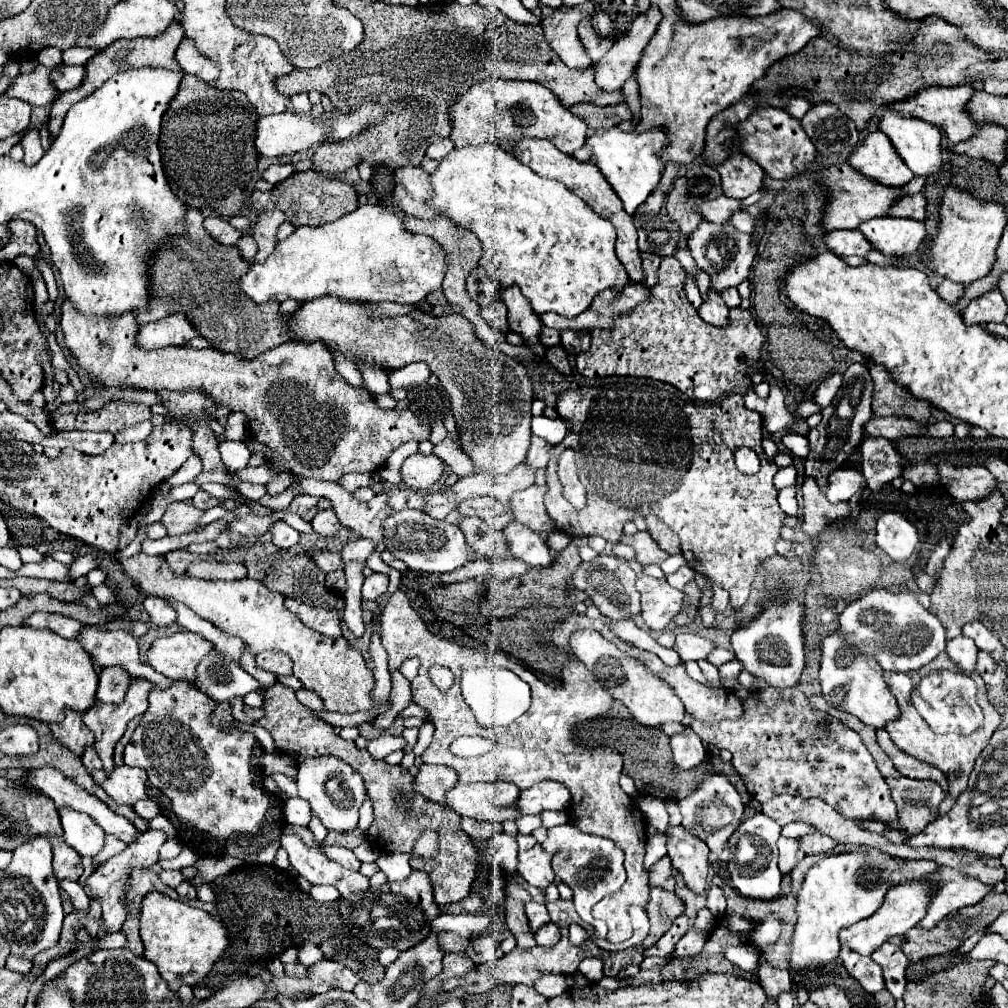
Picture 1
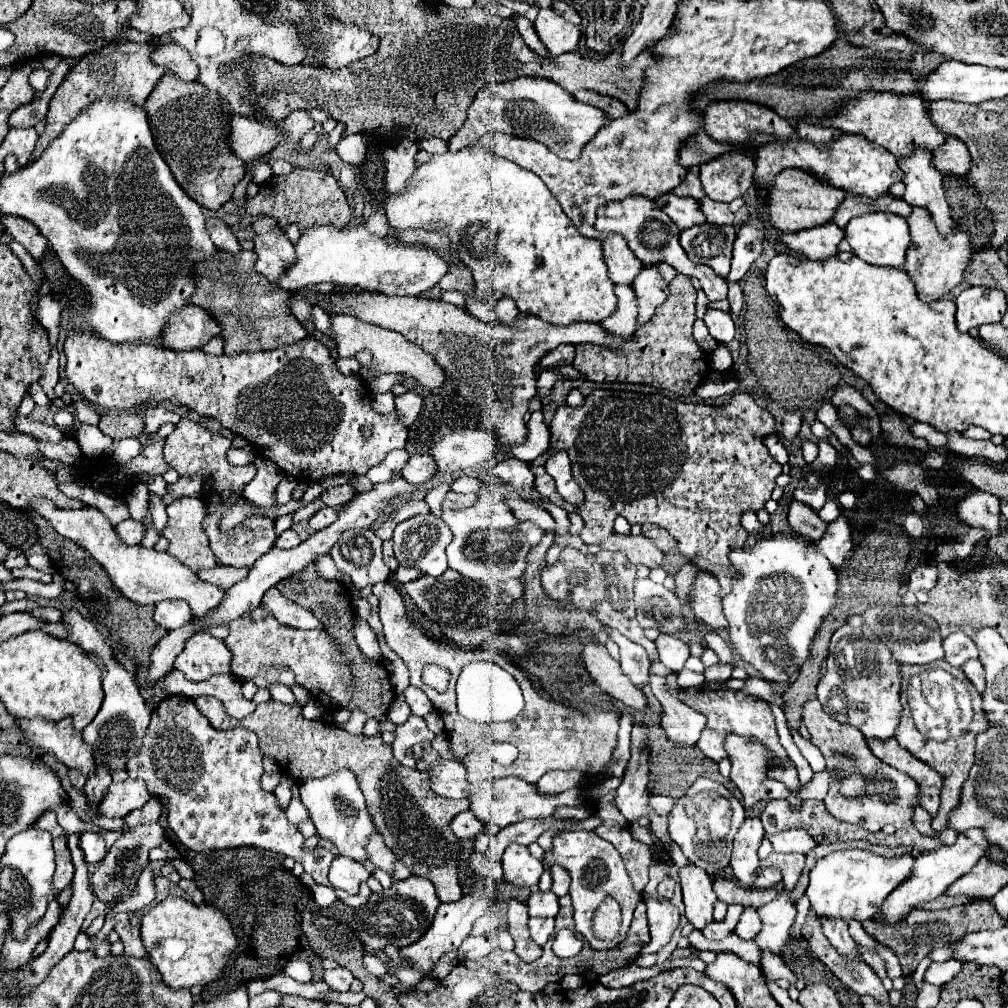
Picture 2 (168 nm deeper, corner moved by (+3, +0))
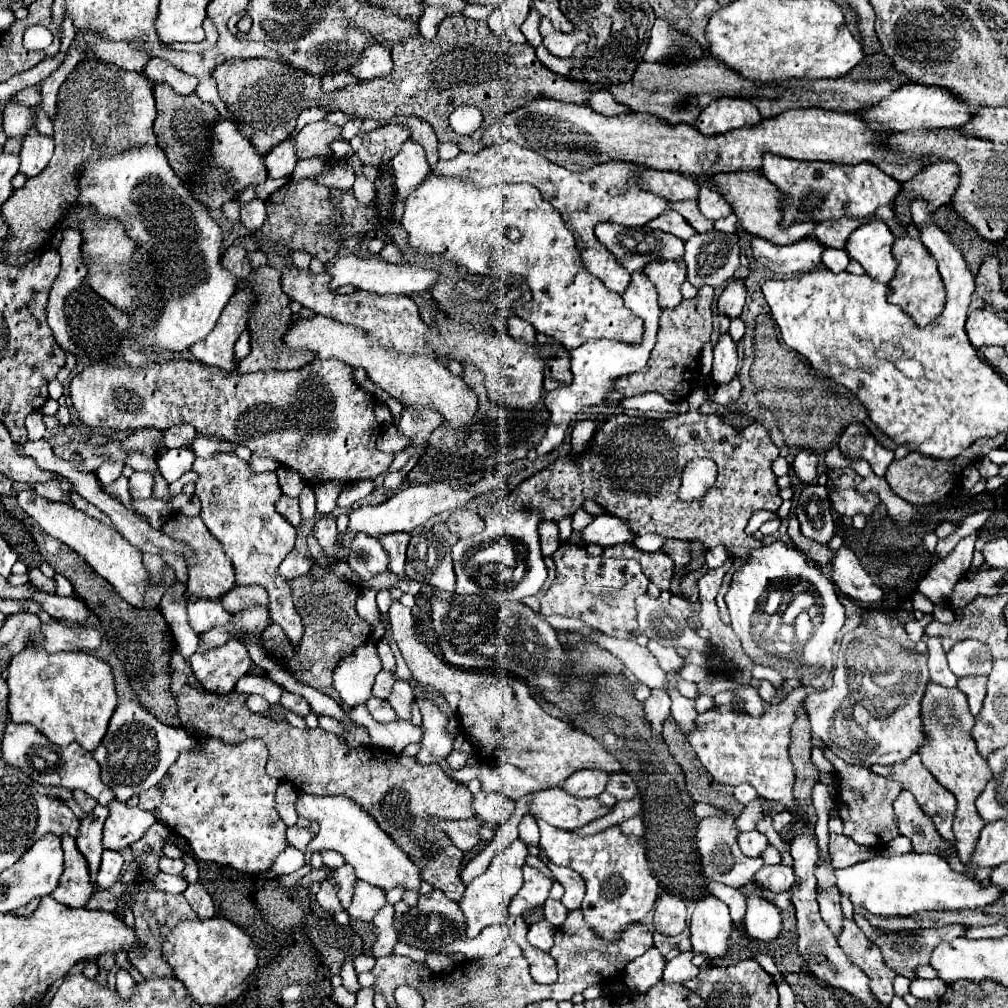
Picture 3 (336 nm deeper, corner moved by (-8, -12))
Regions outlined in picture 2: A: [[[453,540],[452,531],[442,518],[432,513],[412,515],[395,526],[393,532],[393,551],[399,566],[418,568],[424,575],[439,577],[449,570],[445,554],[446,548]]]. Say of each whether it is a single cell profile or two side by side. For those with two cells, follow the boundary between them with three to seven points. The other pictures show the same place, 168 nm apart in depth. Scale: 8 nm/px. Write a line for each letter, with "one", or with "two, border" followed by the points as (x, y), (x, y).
A: one

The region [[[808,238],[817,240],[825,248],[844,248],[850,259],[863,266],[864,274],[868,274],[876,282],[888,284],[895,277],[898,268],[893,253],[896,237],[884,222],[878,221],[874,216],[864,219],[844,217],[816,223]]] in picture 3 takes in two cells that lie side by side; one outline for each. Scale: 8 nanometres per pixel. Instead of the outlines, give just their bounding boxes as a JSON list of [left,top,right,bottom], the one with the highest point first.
[[808,217,875,249],[845,219,898,284]]

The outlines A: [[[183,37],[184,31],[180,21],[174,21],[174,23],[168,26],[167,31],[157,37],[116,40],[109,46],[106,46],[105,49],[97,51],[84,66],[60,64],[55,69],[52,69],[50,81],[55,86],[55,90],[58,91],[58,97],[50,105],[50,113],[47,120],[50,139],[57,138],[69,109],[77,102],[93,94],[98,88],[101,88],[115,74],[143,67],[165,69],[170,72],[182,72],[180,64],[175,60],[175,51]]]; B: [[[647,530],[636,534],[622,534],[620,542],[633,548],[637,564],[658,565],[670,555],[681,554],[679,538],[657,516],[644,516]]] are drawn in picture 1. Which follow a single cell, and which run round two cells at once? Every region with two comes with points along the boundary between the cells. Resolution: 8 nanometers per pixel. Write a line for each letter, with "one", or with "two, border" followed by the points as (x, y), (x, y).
A: two, border (84, 66), (84, 75), (80, 83), (67, 91), (60, 91), (58, 93)
B: two, border (645, 531), (656, 543), (669, 555)

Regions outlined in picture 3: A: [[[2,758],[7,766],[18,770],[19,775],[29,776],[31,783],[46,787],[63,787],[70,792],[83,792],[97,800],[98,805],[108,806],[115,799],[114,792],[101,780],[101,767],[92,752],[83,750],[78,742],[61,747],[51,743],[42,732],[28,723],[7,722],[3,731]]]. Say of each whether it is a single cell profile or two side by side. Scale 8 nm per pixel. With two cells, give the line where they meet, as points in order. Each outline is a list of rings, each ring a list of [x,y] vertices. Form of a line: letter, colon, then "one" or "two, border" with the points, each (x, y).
A: one

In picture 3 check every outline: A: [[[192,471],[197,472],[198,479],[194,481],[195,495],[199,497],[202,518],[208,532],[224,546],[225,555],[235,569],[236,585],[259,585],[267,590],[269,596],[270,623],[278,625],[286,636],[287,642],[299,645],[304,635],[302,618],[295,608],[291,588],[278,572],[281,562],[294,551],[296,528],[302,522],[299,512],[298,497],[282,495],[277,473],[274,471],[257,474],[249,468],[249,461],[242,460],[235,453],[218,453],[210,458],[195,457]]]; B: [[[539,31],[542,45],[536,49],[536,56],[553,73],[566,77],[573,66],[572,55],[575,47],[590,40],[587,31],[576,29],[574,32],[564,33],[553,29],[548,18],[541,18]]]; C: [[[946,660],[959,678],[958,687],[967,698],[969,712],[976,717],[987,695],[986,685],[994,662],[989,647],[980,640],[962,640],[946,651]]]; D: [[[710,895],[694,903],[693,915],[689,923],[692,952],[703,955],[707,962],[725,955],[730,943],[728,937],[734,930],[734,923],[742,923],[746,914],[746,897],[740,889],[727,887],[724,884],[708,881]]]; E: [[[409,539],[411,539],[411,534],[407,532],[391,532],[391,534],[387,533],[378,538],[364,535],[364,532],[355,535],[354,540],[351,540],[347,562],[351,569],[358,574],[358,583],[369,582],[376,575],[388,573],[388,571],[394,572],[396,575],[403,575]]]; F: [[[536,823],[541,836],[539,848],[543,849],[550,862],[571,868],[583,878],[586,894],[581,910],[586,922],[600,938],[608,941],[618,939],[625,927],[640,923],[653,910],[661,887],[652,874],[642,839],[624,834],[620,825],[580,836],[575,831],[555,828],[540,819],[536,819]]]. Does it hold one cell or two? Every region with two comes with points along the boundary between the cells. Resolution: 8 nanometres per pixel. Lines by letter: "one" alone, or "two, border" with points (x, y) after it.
A: two, border (281, 494), (275, 502), (275, 510), (295, 529)
B: two, border (541, 45), (556, 57), (570, 57)
C: two, border (987, 677), (985, 675), (971, 674), (959, 678)
D: two, border (710, 895), (715, 894), (728, 907), (730, 918), (734, 922)
E: two, border (378, 538), (380, 545), (388, 556), (389, 570)
F: one

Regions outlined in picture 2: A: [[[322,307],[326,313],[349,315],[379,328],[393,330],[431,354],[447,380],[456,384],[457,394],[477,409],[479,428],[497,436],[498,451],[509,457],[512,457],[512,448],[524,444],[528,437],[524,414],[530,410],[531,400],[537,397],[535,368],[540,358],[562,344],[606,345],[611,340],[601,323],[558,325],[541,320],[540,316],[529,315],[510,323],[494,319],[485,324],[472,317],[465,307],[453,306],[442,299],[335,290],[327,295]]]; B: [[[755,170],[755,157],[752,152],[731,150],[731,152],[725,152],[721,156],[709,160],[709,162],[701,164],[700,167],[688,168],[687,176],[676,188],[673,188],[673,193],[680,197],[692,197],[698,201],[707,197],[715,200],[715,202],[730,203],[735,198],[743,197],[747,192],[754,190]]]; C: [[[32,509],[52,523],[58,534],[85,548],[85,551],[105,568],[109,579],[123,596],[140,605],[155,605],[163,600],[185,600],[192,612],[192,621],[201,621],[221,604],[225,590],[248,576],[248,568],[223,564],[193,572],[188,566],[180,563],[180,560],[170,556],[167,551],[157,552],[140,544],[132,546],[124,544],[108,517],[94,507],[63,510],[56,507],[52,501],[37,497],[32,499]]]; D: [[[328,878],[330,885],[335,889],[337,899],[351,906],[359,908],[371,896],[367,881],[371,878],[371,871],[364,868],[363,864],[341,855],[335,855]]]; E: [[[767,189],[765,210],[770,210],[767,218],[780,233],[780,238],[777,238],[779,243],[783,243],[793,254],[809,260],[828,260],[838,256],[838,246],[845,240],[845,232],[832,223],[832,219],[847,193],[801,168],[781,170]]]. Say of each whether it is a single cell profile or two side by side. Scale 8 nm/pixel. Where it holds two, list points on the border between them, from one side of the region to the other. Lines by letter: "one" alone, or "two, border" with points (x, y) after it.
A: one
B: two, border (699, 167), (698, 175), (705, 196)
C: two, border (196, 572), (202, 580), (220, 585), (225, 589)
D: two, border (366, 883), (363, 882), (356, 892), (348, 892), (340, 887), (335, 889)
E: two, border (831, 223), (824, 223), (798, 231), (780, 233)

